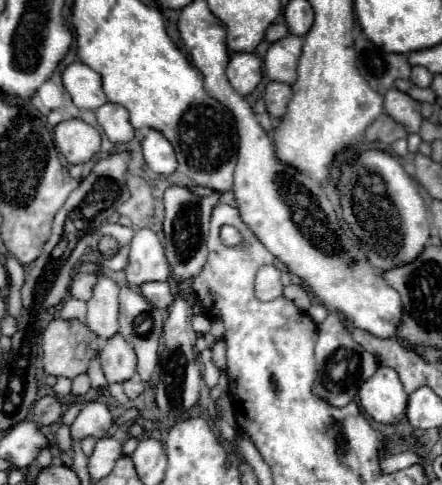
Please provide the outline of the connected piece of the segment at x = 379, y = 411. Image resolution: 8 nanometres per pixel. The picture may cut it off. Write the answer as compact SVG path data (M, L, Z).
M380 366L376 374L360 386L360 404L380 424L398 424L408 406L408 394L392 368Z

